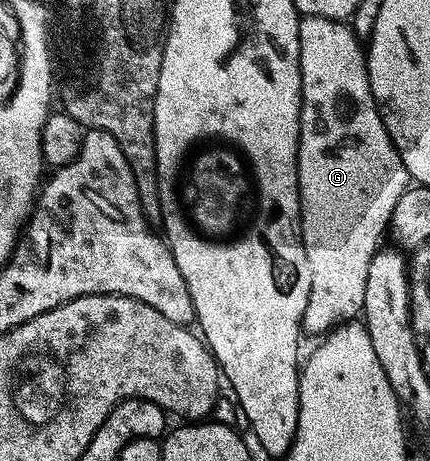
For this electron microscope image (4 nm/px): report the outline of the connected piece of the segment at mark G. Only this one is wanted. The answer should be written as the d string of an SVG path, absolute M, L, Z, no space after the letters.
M303 17L299 28L300 65L302 66L303 80L303 113L300 115L300 150L299 150L299 182L300 182L300 232L304 236L304 249L306 258L310 262L310 302L306 306L306 314L302 325L305 337L316 336L323 338L341 324L353 323L363 313L366 302L366 282L370 278L370 262L377 252L381 251L380 242L386 238L392 223L392 216L402 196L406 195L413 183L402 155L396 149L395 142L384 125L380 108L376 104L374 94L371 92L368 66L366 63L366 48L360 45L360 40L348 29L349 25L339 20Z

